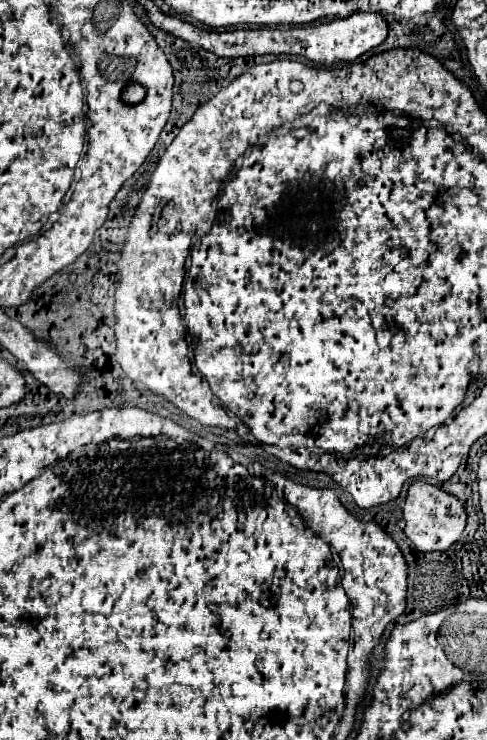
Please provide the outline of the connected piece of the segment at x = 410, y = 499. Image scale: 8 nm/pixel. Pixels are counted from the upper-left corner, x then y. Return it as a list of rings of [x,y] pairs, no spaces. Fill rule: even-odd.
[[[415,481],[405,499],[403,519],[407,521],[405,535],[413,541],[417,551],[447,551],[461,537],[467,513],[465,505],[457,497],[441,491],[435,485],[429,485],[427,481]]]

